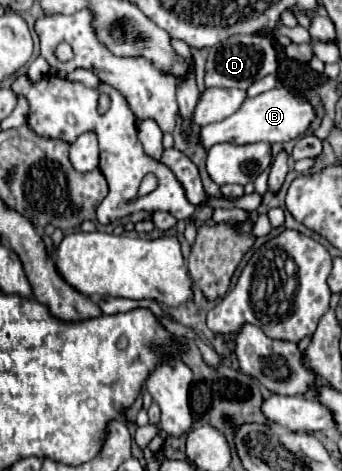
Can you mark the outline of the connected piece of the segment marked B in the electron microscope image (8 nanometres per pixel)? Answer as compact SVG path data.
M280 85L280 87L274 87L266 93L256 95L252 99L246 99L244 105L240 107L240 111L232 113L230 117L202 127L200 141L206 149L210 149L216 143L224 143L224 141L230 141L236 145L258 143L258 141L286 143L286 141L292 141L292 139L304 135L314 119L316 119L314 107L304 97L300 97L296 91Z

